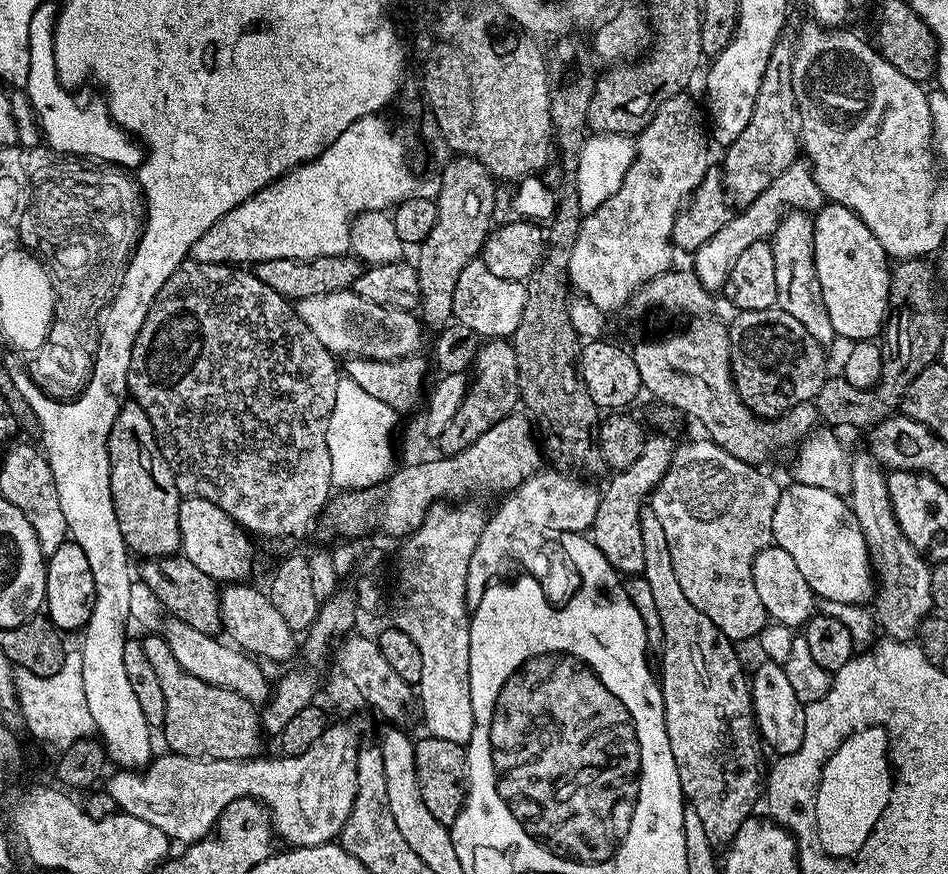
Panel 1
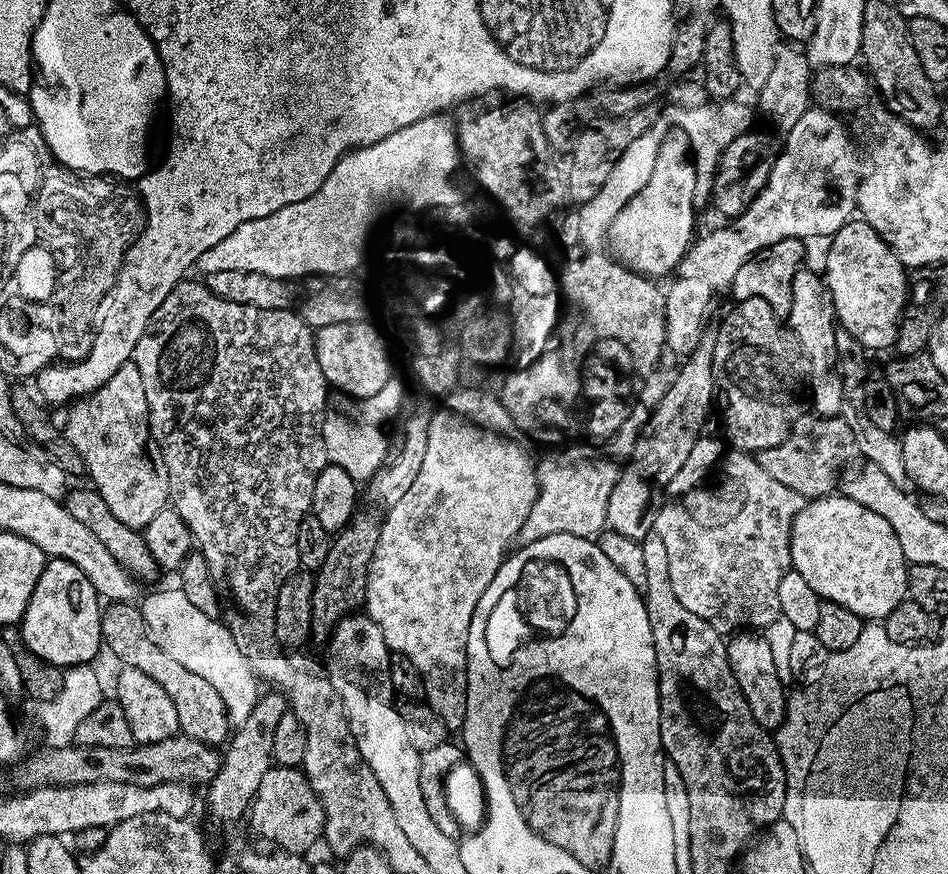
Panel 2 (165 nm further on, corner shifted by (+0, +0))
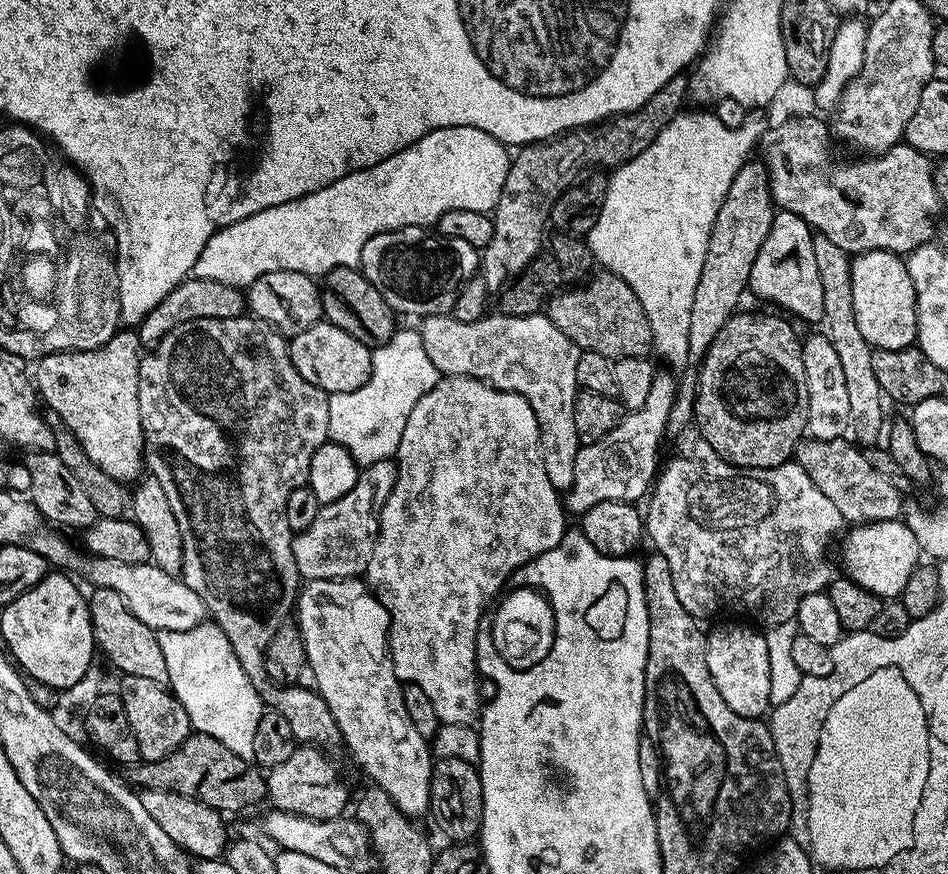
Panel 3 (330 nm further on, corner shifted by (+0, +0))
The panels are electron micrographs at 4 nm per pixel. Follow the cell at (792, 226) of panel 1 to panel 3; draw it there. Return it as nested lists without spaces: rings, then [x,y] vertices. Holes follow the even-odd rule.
[[[827,334],[820,336],[804,336],[802,350],[802,366],[806,370],[806,394],[808,409],[806,410],[806,432],[813,440],[838,440],[849,431],[850,397],[846,391],[846,373],[842,371],[838,353]]]

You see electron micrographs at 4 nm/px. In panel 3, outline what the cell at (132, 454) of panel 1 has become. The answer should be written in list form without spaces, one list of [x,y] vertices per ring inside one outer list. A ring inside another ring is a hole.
[[[113,331],[112,337],[100,347],[88,346],[83,350],[56,351],[44,355],[34,364],[36,367],[34,387],[39,399],[43,403],[45,400],[47,410],[58,414],[61,422],[73,432],[82,449],[86,450],[93,464],[104,470],[110,478],[128,482],[132,479],[135,481],[145,471],[146,465],[144,463],[144,431],[138,406],[142,345],[139,331],[124,331],[128,332]]]

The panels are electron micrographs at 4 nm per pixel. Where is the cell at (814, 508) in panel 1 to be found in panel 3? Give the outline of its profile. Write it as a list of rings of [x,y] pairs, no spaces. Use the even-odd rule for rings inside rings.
[[[897,518],[857,525],[849,529],[845,538],[842,548],[845,575],[880,599],[897,599],[905,589],[910,574],[919,567],[922,560],[918,540],[908,524]]]

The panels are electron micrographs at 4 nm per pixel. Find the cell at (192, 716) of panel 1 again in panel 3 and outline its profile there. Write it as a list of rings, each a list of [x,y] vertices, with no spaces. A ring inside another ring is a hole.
[[[93,587],[91,591],[92,596],[90,592],[87,601],[97,649],[101,653],[104,651],[105,658],[114,667],[121,668],[124,676],[150,678],[150,682],[167,685],[166,658],[162,658],[162,646],[158,646],[156,641],[156,629],[146,626],[146,622],[141,622],[139,618],[134,618],[118,590]]]

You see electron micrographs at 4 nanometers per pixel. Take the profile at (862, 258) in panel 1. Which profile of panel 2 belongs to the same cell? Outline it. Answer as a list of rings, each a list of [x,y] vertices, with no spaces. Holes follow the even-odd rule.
[[[853,218],[830,237],[828,261],[822,275],[834,298],[834,310],[839,327],[844,328],[865,348],[889,348],[900,335],[900,317],[910,300],[910,276],[903,262],[896,257],[892,247],[877,234],[863,218]]]

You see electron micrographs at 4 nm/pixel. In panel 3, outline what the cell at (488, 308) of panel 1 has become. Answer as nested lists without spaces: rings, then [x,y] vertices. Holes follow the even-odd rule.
[[[406,226],[374,234],[374,238],[362,246],[359,270],[396,314],[405,312],[408,316],[429,318],[436,316],[440,309],[451,309],[456,293],[470,277],[477,275],[481,267],[481,253],[470,246],[470,242],[462,242],[462,238],[424,234],[424,228]]]

